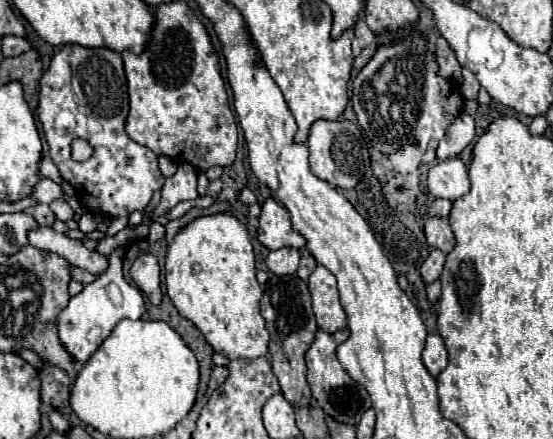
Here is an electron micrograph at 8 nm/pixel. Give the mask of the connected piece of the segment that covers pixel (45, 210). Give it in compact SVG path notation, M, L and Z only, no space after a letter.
M38 203L38 205L30 207L30 209L26 209L26 213L34 215L34 219L38 221L40 227L52 227L52 223L54 223L54 219L56 219L54 213L50 211L50 207L48 207L48 205L42 205L42 203Z

